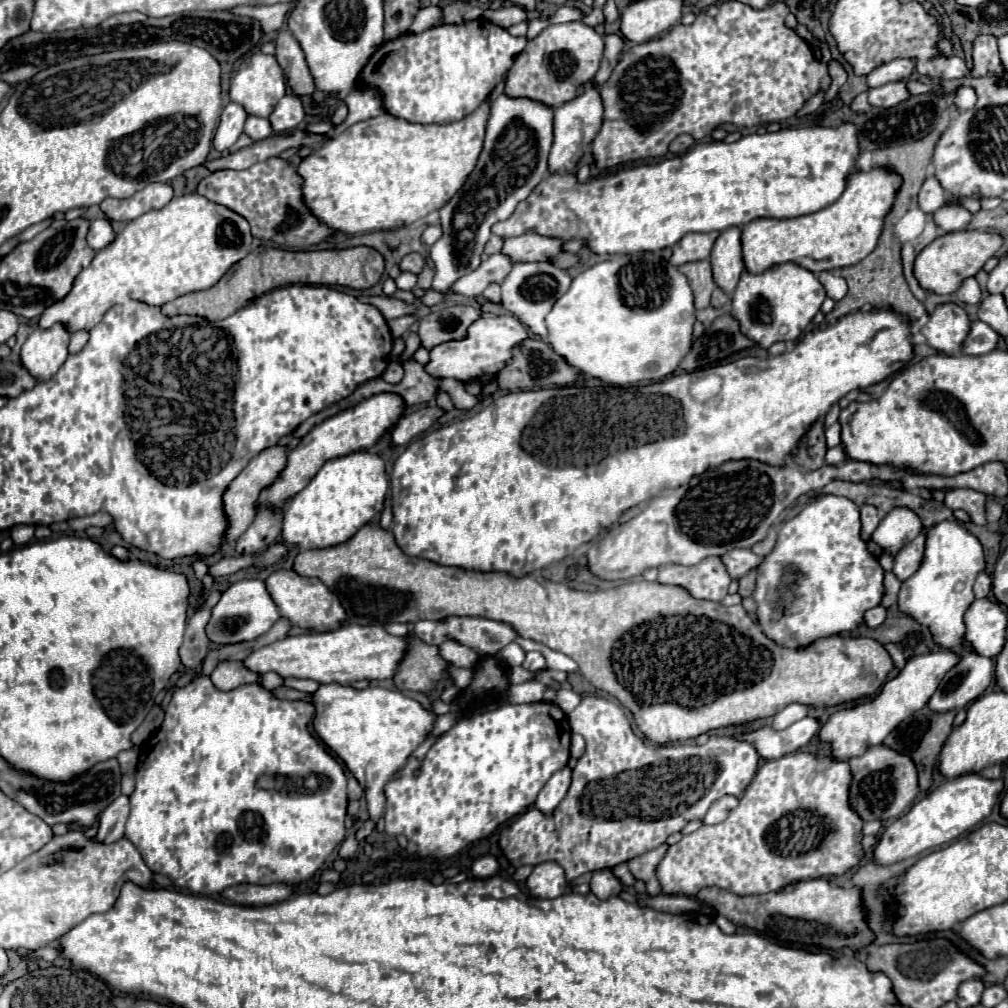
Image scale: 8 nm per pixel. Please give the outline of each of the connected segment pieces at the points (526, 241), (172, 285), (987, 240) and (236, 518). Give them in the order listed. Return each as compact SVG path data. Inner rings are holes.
M529 230L517 238L507 238L503 252L511 256L513 262L543 262L561 254L563 244L565 242L561 238L547 238Z
M201 194L177 196L163 210L147 212L147 214L135 218L133 222L129 222L115 236L115 240L109 246L105 246L103 250L99 250L95 254L95 258L91 260L91 264L75 276L75 286L71 288L67 298L61 298L59 302L55 302L55 306L49 306L47 310L43 310L37 326L45 330L45 328L51 328L53 324L61 322L69 332L91 330L95 324L101 322L101 318L105 316L105 312L111 306L123 304L127 298L145 302L149 306L163 306L183 294L207 290L213 284L217 284L217 280L235 262L239 262L241 258L245 258L249 254L251 240L253 240L253 236L249 232L247 220L243 216L235 214L233 210L219 206Z
M977 230L949 232L949 234L935 238L931 244L927 244L917 254L913 274L915 274L915 278L923 290L935 292L935 294L951 294L961 286L961 282L967 276L975 276L983 268L983 264L997 254L997 250L1001 246L1003 246L1001 234L977 232Z
M273 446L273 448L267 448L263 452L259 452L243 470L241 474L231 482L231 486L227 486L227 490L223 492L223 512L225 512L225 518L227 518L227 530L225 530L225 536L223 540L225 542L233 542L237 540L247 528L249 524L253 522L255 518L255 500L261 492L261 488L269 486L277 474L283 470L285 466L285 458L287 458L287 448L281 448L281 446Z

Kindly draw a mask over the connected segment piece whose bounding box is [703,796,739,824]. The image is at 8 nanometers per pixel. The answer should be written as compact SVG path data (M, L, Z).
M723 796L717 802L713 802L713 806L709 808L707 816L703 818L703 824L719 824L727 818L727 814L739 804L739 800L735 796Z

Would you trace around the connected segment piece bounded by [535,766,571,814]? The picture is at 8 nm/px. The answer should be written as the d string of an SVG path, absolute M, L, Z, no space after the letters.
M565 766L563 770L557 770L541 788L537 800L535 800L535 808L539 808L543 814L551 814L555 810L555 806L565 798L567 788L571 784L571 768Z

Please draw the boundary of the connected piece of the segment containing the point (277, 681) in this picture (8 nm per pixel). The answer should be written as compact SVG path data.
M267 672L261 676L261 684L267 688L267 690L275 690L275 688L281 688L283 686L283 678L275 672Z

